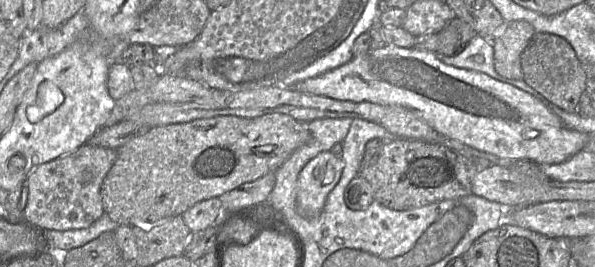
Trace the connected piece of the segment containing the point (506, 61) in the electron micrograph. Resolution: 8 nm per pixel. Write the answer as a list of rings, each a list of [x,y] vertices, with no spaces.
[[[523,20],[507,22],[492,39],[494,67],[505,78],[521,80],[521,54],[535,34],[533,26]]]

